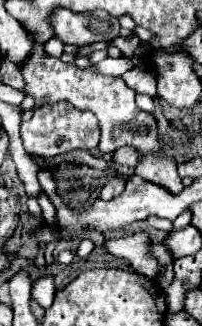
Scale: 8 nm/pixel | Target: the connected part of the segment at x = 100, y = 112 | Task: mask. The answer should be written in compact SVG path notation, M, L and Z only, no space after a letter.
M33 43L31 55L23 61L19 69L25 81L23 93L33 97L37 107L67 101L79 111L91 111L97 117L101 129L101 141L99 141L101 153L113 153L117 147L131 145L139 153L135 175L147 181L155 181L157 185L167 185L171 193L179 193L183 190L184 185L177 172L177 161L159 143L155 117L137 107L135 91L127 87L127 83L121 77L103 75L97 71L95 65L83 69L77 67L75 63L63 63L61 59L47 55L41 43Z

